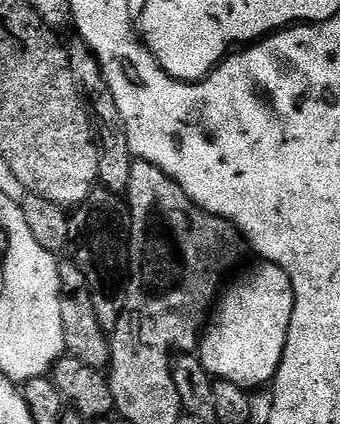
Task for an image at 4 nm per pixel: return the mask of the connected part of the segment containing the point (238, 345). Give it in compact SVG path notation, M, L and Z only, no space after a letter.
M257 263L246 277L239 278L231 285L220 294L212 310L211 320L199 341L199 356L210 377L230 381L246 391L257 391L272 382L277 375L277 368L281 366L281 356L285 350L287 331L291 327L291 315L295 307L291 279L287 279L278 265Z

